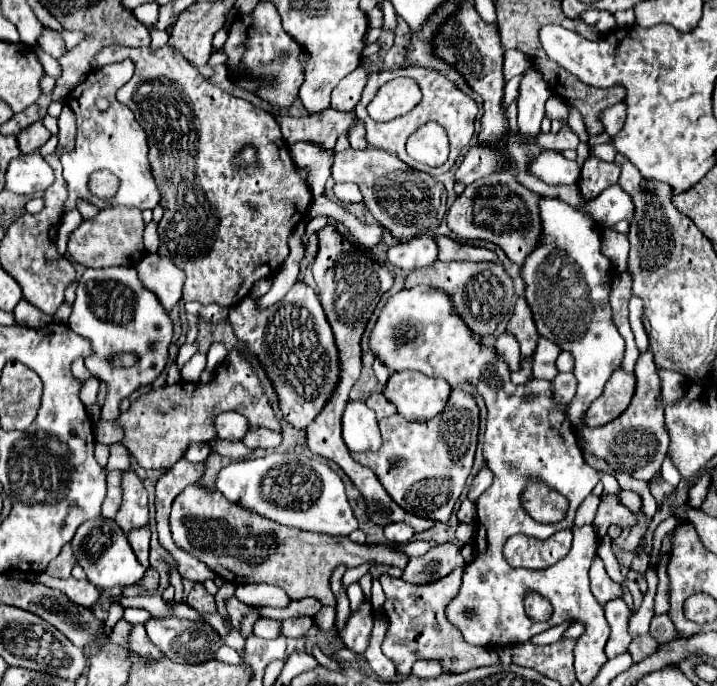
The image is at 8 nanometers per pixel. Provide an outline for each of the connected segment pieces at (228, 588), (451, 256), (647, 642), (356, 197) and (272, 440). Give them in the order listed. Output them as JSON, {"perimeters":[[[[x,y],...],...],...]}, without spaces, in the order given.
{"perimeters":[[[[224,583],[215,595],[215,601],[217,605],[217,611],[222,617],[228,617],[226,615],[225,602],[234,596],[236,585],[233,583]]],[[[436,237],[440,255],[440,261],[496,261],[500,263],[500,259],[496,257],[494,251],[482,249],[482,247],[472,247],[466,243],[458,243],[450,237]]],[[[644,635],[644,637],[634,639],[634,641],[628,645],[628,651],[632,653],[634,663],[640,663],[640,661],[644,661],[646,657],[650,657],[652,653],[656,653],[658,647],[660,647],[660,645],[658,645],[656,639],[652,639],[650,635]]],[[[336,183],[334,195],[342,203],[360,203],[362,201],[362,193],[356,183]]],[[[252,427],[248,429],[242,443],[246,447],[256,447],[256,449],[276,449],[282,443],[282,435],[276,431],[268,431],[264,427]]]]}

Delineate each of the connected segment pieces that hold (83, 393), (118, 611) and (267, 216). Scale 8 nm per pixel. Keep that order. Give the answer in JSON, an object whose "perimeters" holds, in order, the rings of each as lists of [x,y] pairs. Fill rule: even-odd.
{"perimeters":[[[[86,379],[82,381],[82,387],[80,387],[80,399],[84,405],[92,405],[96,403],[96,393],[98,393],[98,381],[94,379]]],[[[112,603],[109,608],[109,616],[105,619],[105,628],[108,632],[114,627],[114,625],[123,617],[123,607],[118,603]]],[[[112,45],[112,47],[104,47],[98,57],[94,57],[96,63],[108,63],[108,59],[132,59],[136,63],[136,73],[134,77],[122,87],[120,95],[118,95],[118,101],[128,105],[136,117],[136,121],[142,125],[142,129],[146,131],[148,135],[148,145],[150,145],[150,165],[152,165],[152,175],[156,179],[156,185],[162,193],[162,201],[160,205],[164,207],[164,217],[162,221],[158,223],[158,231],[160,231],[160,249],[158,253],[160,255],[166,255],[166,257],[174,257],[174,261],[180,265],[180,269],[184,269],[186,273],[186,285],[184,285],[184,301],[198,301],[202,305],[208,305],[208,303],[218,303],[218,305],[224,305],[224,307],[230,307],[230,305],[236,305],[240,303],[252,289],[252,285],[256,281],[260,281],[262,277],[270,277],[274,275],[274,271],[280,268],[284,259],[288,257],[290,249],[288,249],[288,237],[290,233],[296,229],[296,225],[304,219],[306,211],[308,211],[308,205],[312,201],[312,193],[308,189],[308,183],[300,177],[292,157],[290,157],[290,151],[288,151],[288,145],[284,143],[282,139],[282,133],[278,129],[278,123],[276,119],[266,113],[264,109],[260,107],[254,107],[250,101],[244,101],[244,99],[236,99],[232,97],[230,93],[222,91],[220,87],[212,85],[208,79],[204,79],[198,69],[186,61],[182,55],[174,53],[174,49],[166,45],[162,45],[160,49],[152,51],[150,47],[118,47],[118,45]],[[244,145],[252,145],[256,149],[256,155],[258,155],[258,161],[254,165],[246,165],[246,167],[236,167],[234,163],[234,157],[244,149]]]]}

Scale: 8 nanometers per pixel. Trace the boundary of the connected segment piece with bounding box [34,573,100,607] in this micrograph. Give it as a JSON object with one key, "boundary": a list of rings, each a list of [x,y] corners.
{"boundary":[[[40,573],[34,577],[34,583],[46,585],[50,589],[58,589],[60,593],[64,593],[72,603],[82,605],[82,607],[92,607],[98,599],[100,599],[100,591],[98,587],[94,587],[90,581],[78,581],[74,577],[66,577],[66,579],[58,579],[58,577],[50,577],[48,573]]]}

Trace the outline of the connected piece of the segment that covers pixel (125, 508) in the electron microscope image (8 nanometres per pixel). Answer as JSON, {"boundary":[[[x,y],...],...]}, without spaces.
{"boundary":[[[134,469],[122,471],[122,505],[114,521],[128,533],[132,527],[148,525],[148,499],[146,489]]]}

